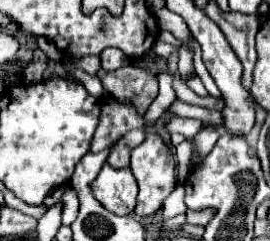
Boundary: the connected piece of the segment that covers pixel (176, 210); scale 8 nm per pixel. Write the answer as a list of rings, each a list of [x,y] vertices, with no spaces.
[[[177,184],[174,191],[165,199],[162,205],[163,221],[175,217],[175,215],[186,212],[187,207],[184,203],[185,187]]]

